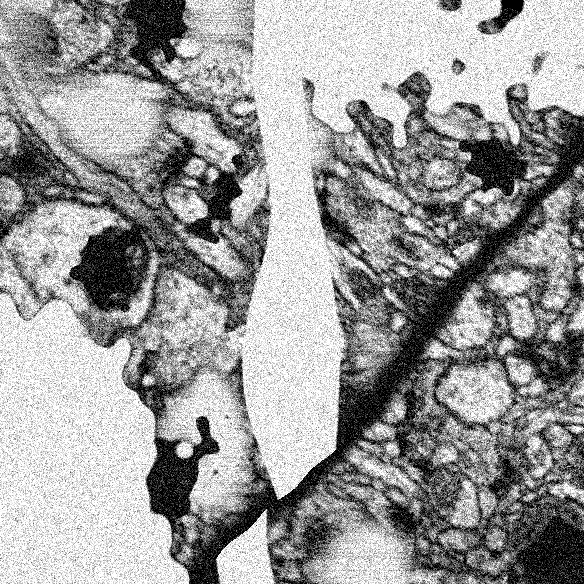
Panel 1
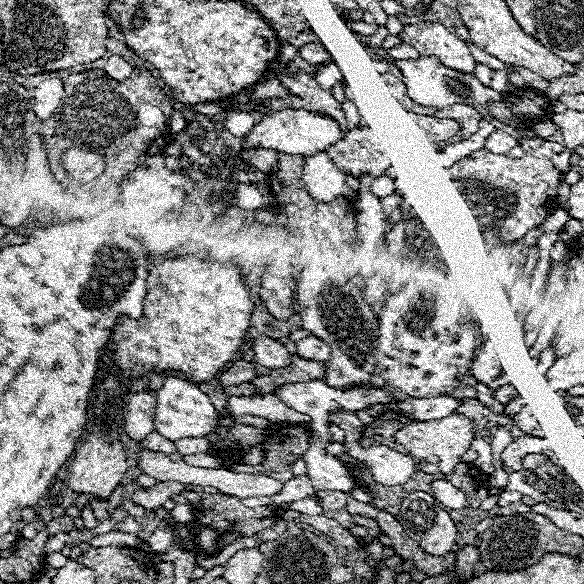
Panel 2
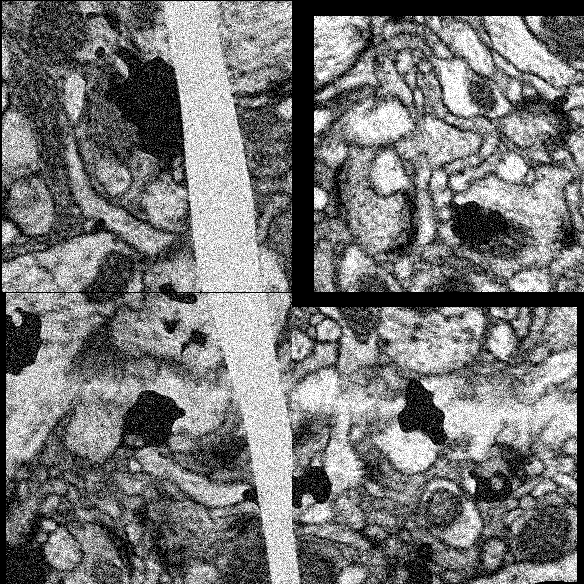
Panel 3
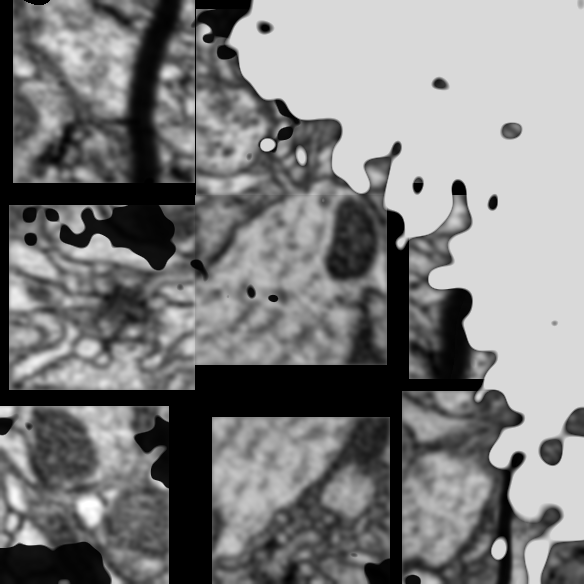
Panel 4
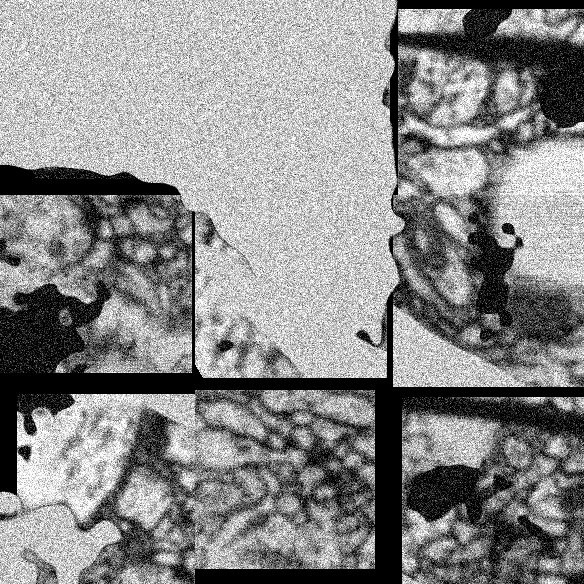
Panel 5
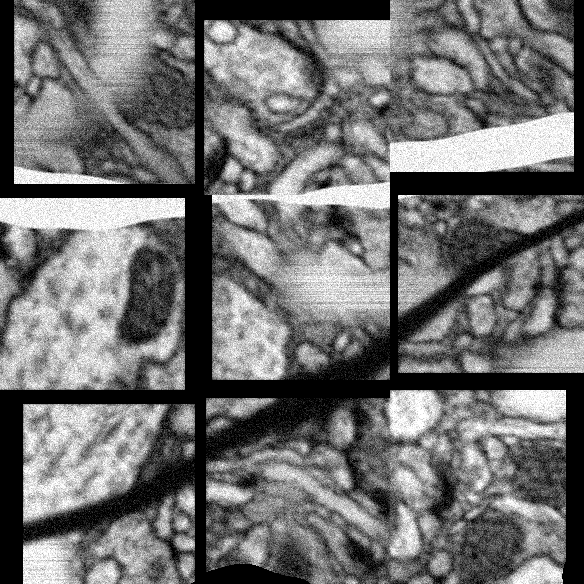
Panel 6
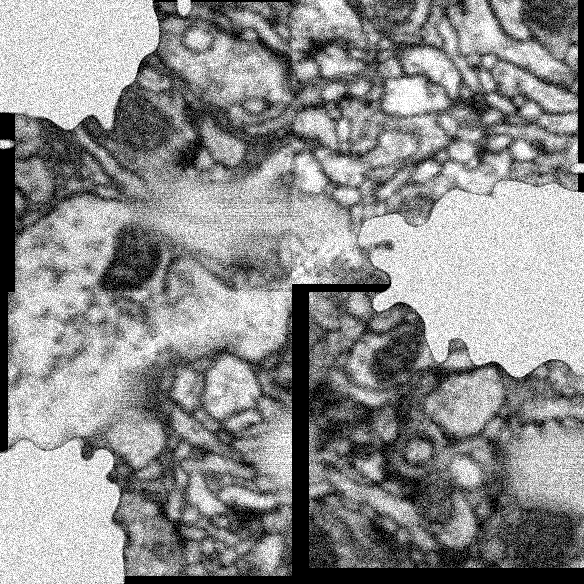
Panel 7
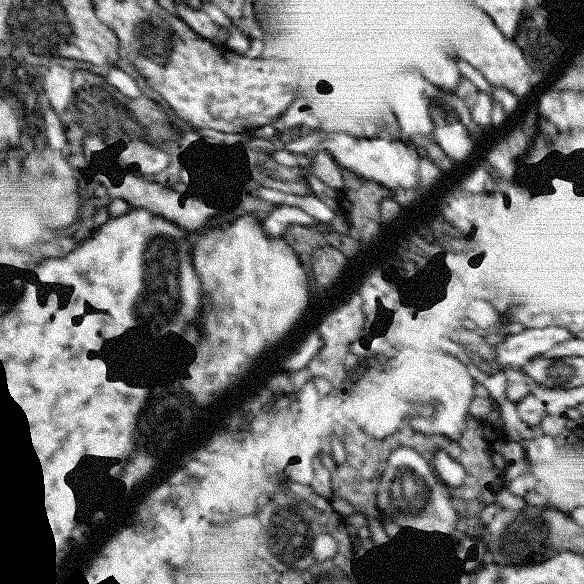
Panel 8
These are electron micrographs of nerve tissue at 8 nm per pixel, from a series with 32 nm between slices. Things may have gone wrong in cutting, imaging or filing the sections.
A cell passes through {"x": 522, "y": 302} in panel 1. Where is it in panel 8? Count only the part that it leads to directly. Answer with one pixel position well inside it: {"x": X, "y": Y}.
{"x": 483, "y": 314}

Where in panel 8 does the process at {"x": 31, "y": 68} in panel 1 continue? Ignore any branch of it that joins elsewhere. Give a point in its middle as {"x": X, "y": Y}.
{"x": 41, "y": 1}

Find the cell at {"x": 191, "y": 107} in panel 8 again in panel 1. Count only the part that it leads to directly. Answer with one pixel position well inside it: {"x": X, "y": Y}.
{"x": 222, "y": 76}

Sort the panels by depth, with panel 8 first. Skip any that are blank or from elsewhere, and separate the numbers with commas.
8, 3, 2, 4, 5, 7, 6, 1

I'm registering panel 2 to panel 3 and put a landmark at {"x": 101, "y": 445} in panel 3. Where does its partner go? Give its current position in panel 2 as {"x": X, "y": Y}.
{"x": 107, "y": 474}

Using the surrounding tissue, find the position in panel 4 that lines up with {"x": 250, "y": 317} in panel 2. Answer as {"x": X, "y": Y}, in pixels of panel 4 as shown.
{"x": 493, "y": 489}

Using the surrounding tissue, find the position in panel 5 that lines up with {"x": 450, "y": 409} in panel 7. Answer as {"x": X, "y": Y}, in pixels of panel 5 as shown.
{"x": 436, "y": 171}

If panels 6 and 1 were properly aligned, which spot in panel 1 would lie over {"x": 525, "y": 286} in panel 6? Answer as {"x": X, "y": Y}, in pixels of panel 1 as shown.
{"x": 562, "y": 287}

